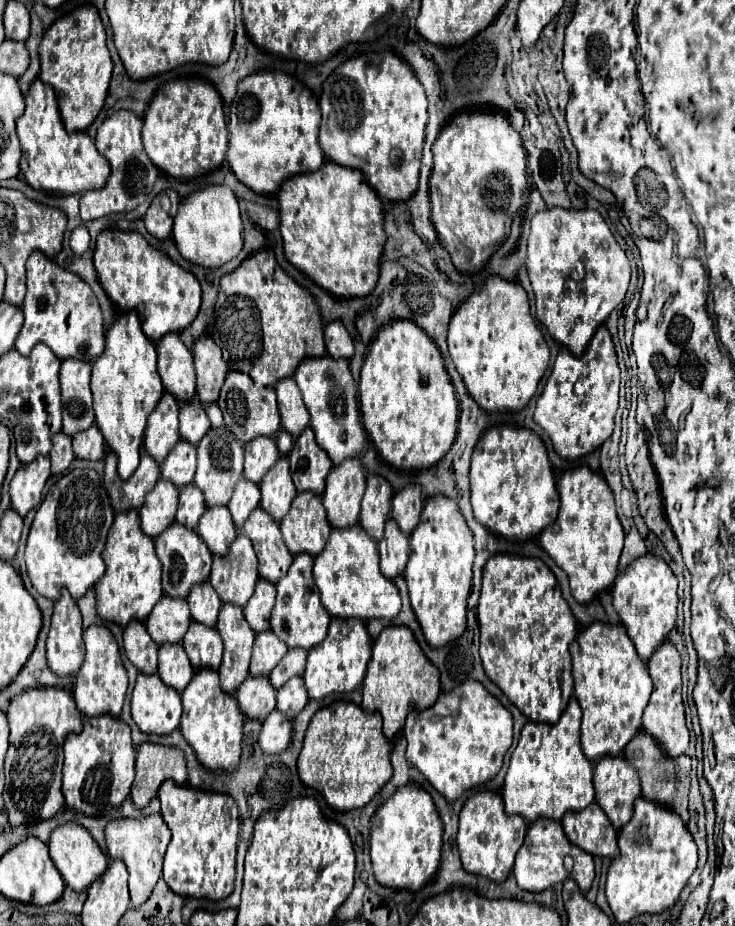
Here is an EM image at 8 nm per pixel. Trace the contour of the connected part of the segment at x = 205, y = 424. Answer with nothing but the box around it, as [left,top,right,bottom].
[180,398,210,446]

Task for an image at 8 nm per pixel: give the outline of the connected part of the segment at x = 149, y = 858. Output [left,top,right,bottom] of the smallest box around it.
[106,814,170,908]

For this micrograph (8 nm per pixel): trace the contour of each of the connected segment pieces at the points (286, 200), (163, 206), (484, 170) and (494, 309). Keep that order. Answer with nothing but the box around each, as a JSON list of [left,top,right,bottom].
[[278,162,386,298],[144,190,180,240],[430,114,528,274],[448,276,548,412]]

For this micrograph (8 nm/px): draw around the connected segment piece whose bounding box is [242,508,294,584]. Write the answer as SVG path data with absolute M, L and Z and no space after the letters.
M256 508L242 526L242 534L250 538L258 556L260 578L276 584L290 568L294 556L288 552L276 520L262 508Z

